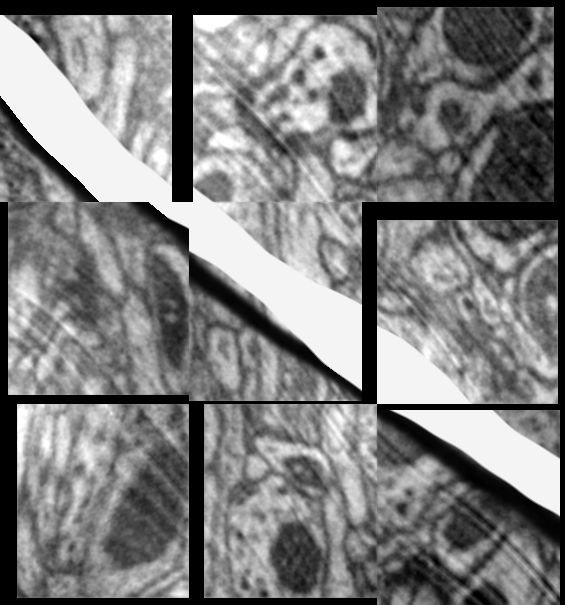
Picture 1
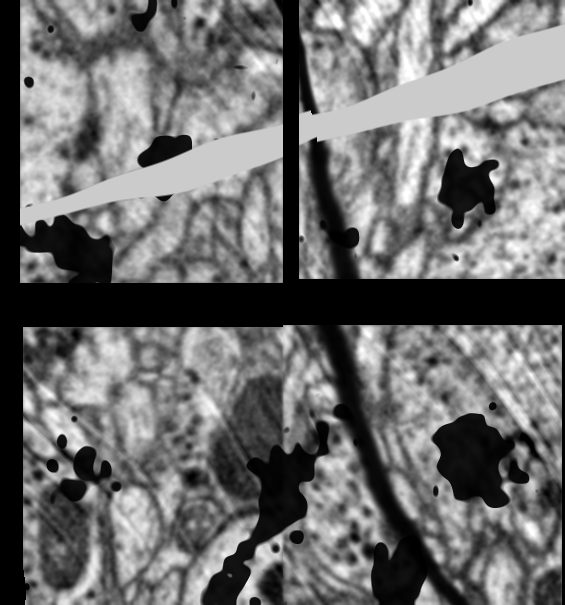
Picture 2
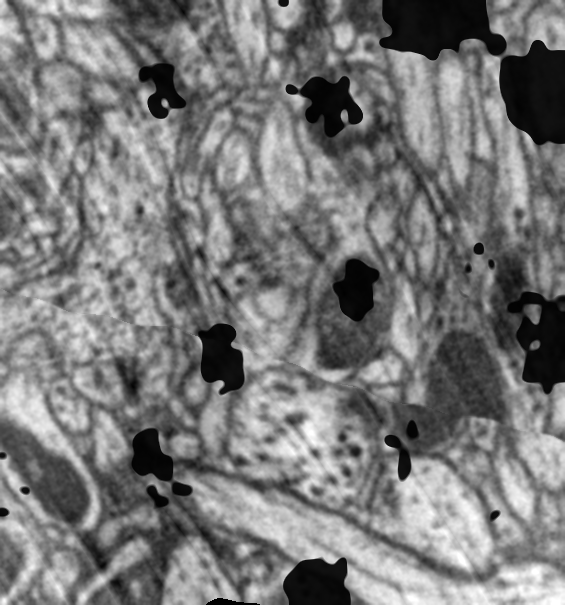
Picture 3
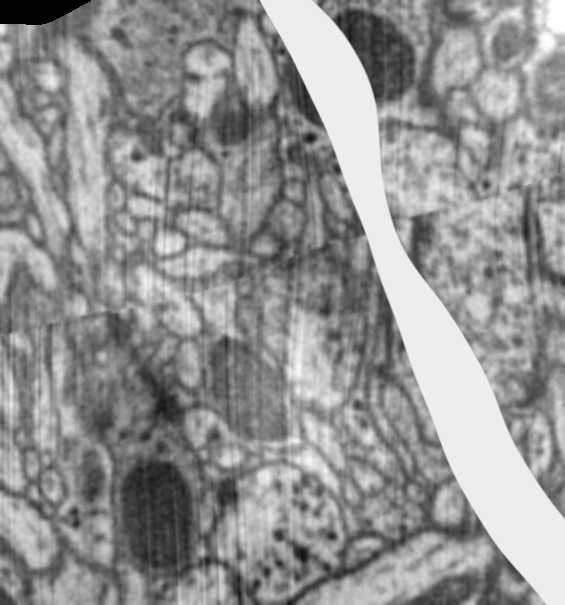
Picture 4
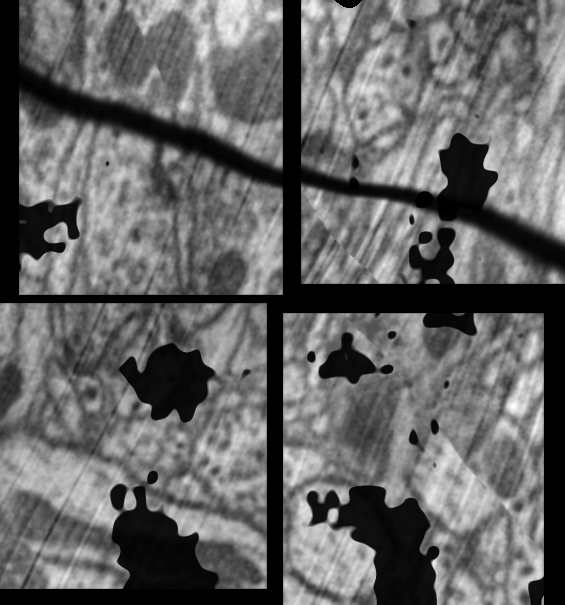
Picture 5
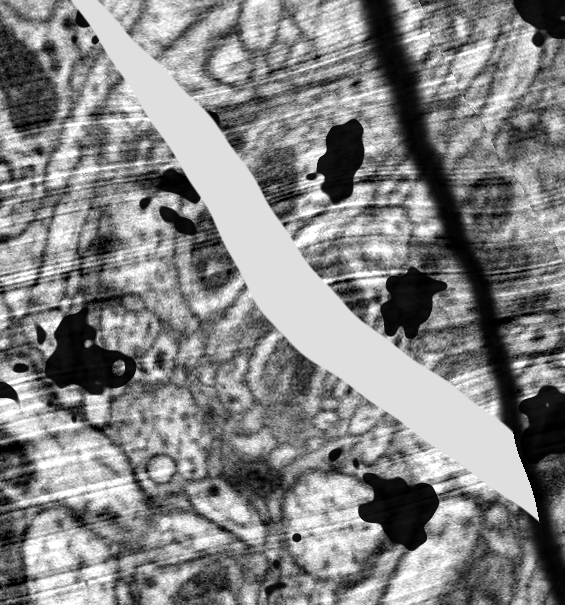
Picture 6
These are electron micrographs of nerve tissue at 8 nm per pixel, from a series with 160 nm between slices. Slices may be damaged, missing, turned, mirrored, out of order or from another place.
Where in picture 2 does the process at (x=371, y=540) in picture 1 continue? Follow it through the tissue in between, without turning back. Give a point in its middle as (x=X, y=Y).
(x=406, y=501)

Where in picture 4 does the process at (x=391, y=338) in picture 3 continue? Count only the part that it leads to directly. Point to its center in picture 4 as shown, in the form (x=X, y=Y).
(x=186, y=356)

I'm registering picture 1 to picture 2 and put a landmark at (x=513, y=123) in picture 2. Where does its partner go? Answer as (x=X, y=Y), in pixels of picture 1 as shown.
(x=393, y=196)

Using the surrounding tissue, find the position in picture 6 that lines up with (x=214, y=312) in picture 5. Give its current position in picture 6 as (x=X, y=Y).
(x=225, y=310)

